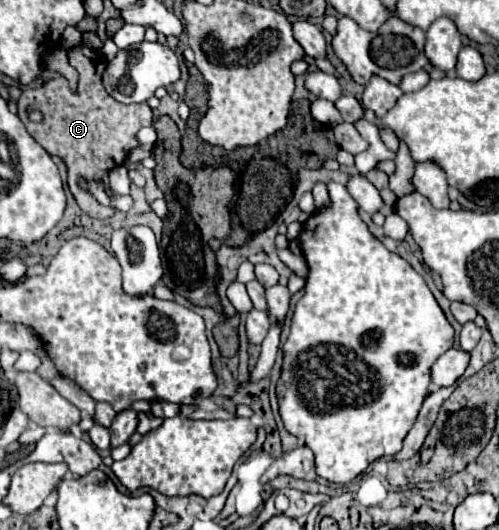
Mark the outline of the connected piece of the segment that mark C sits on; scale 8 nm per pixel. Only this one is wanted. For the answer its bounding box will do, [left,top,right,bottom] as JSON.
[18,45,152,219]

